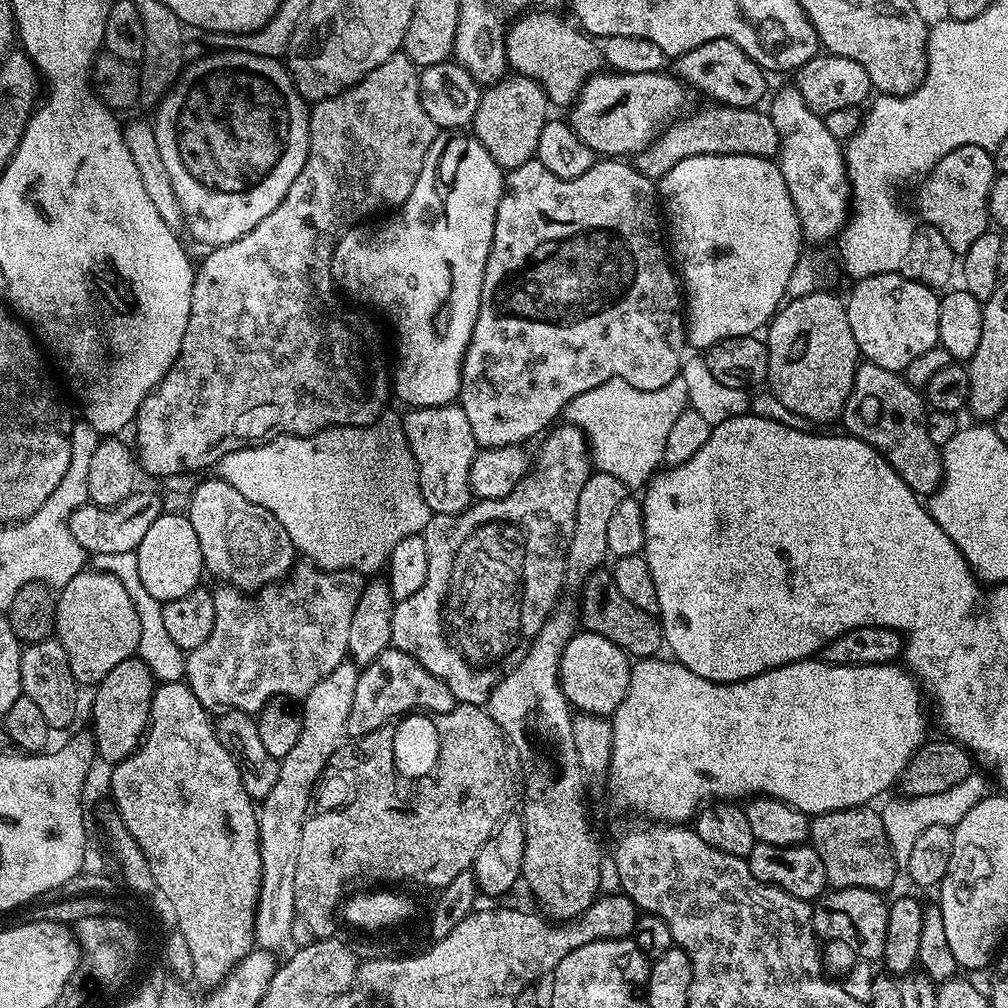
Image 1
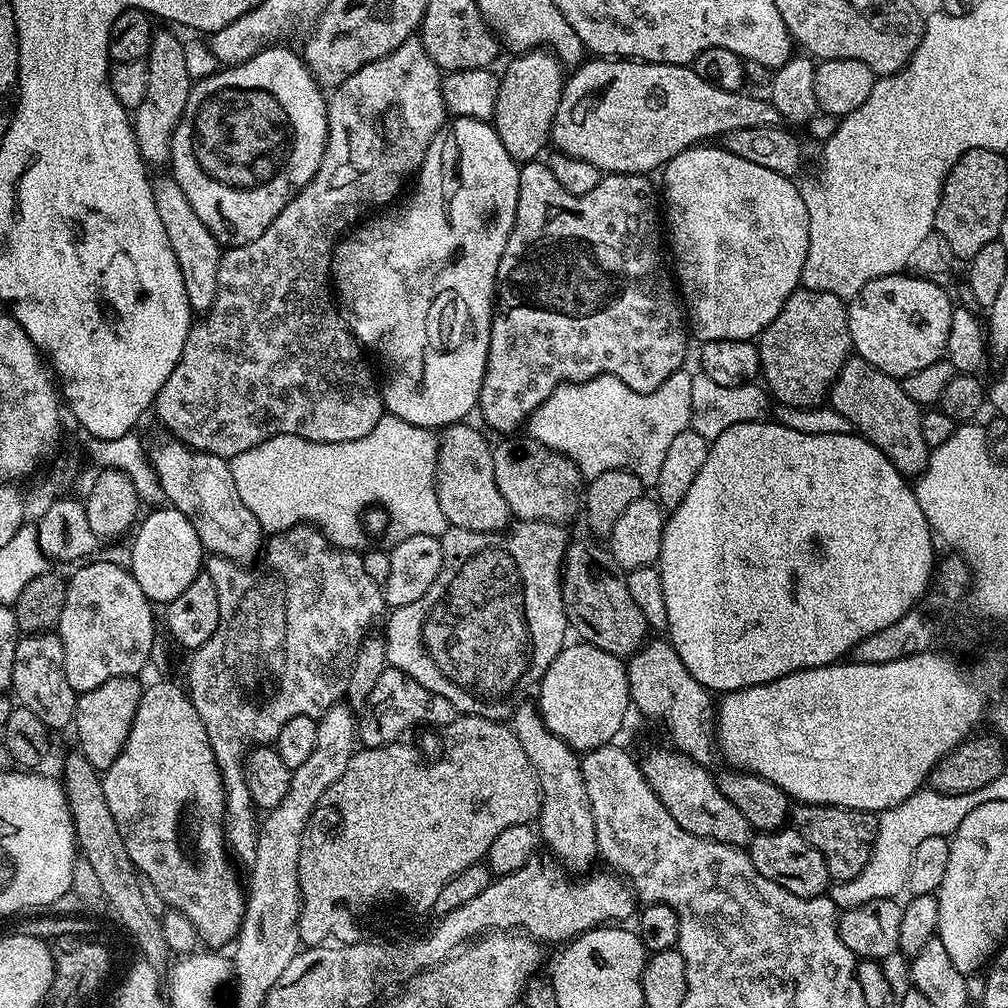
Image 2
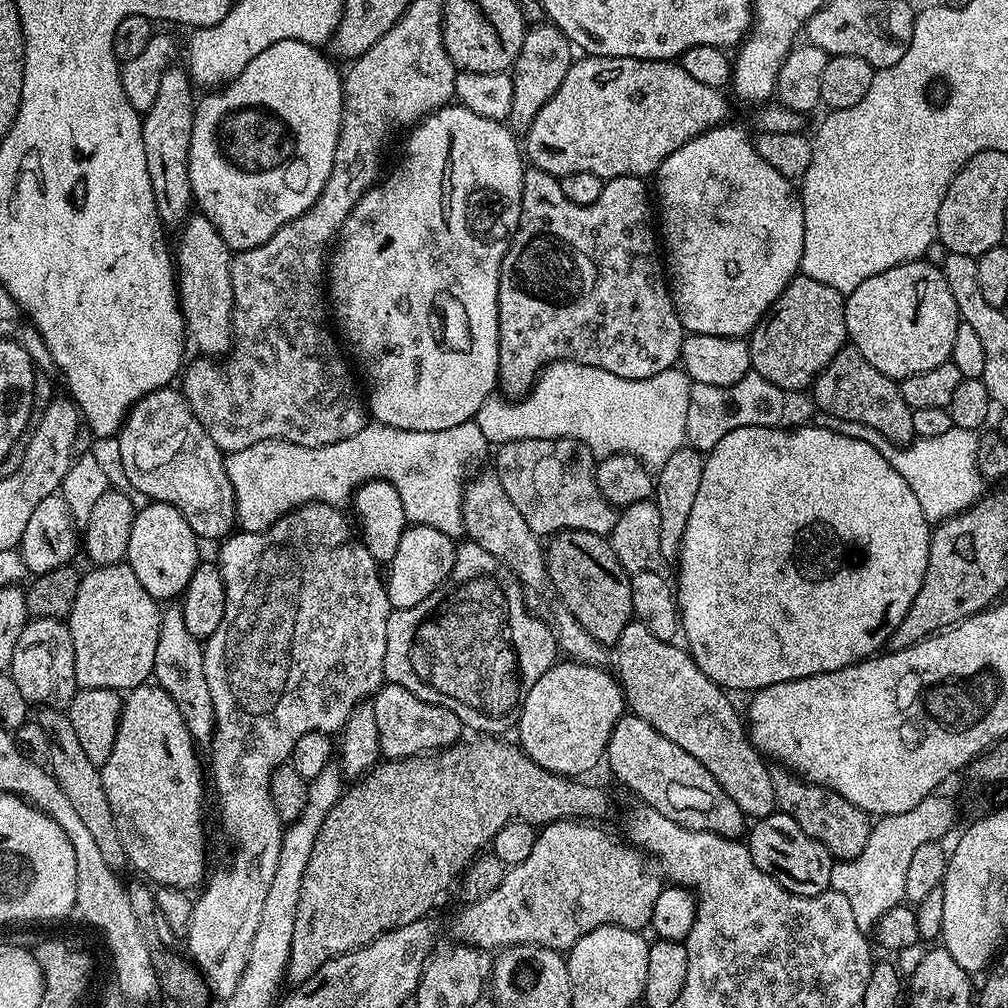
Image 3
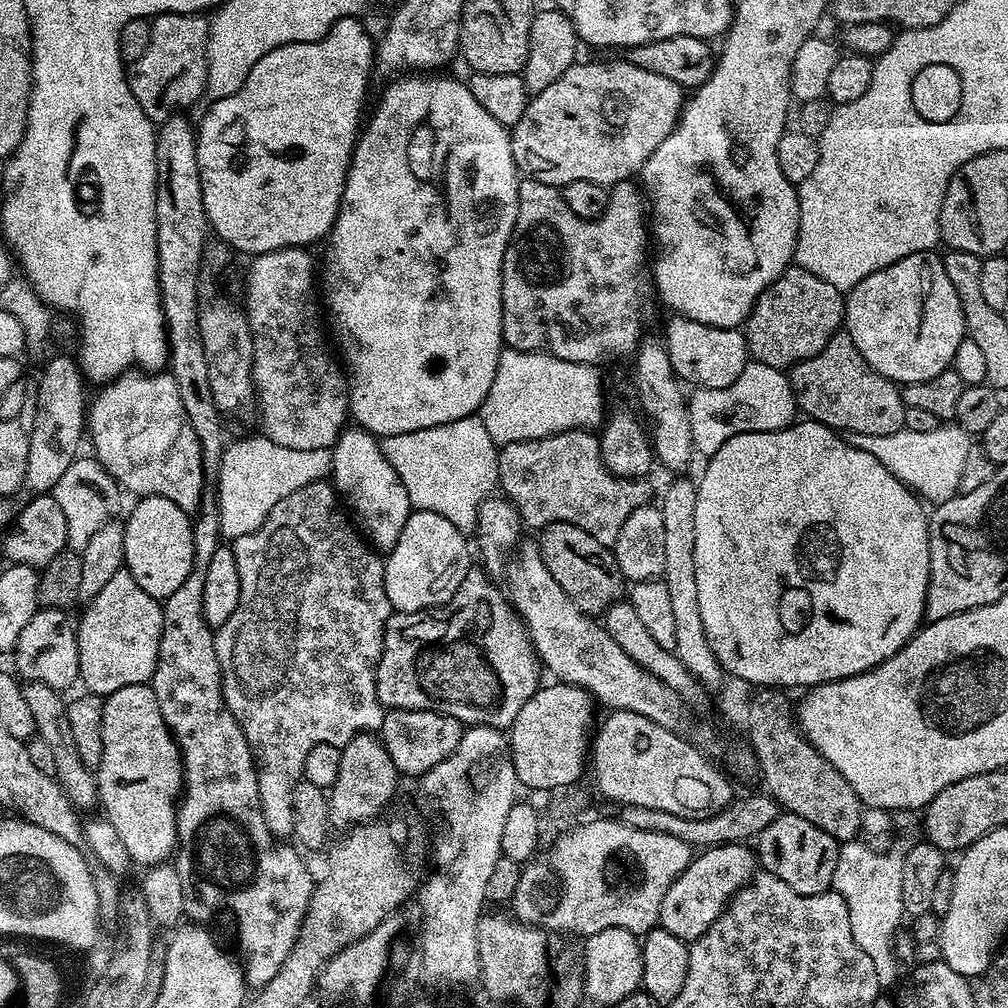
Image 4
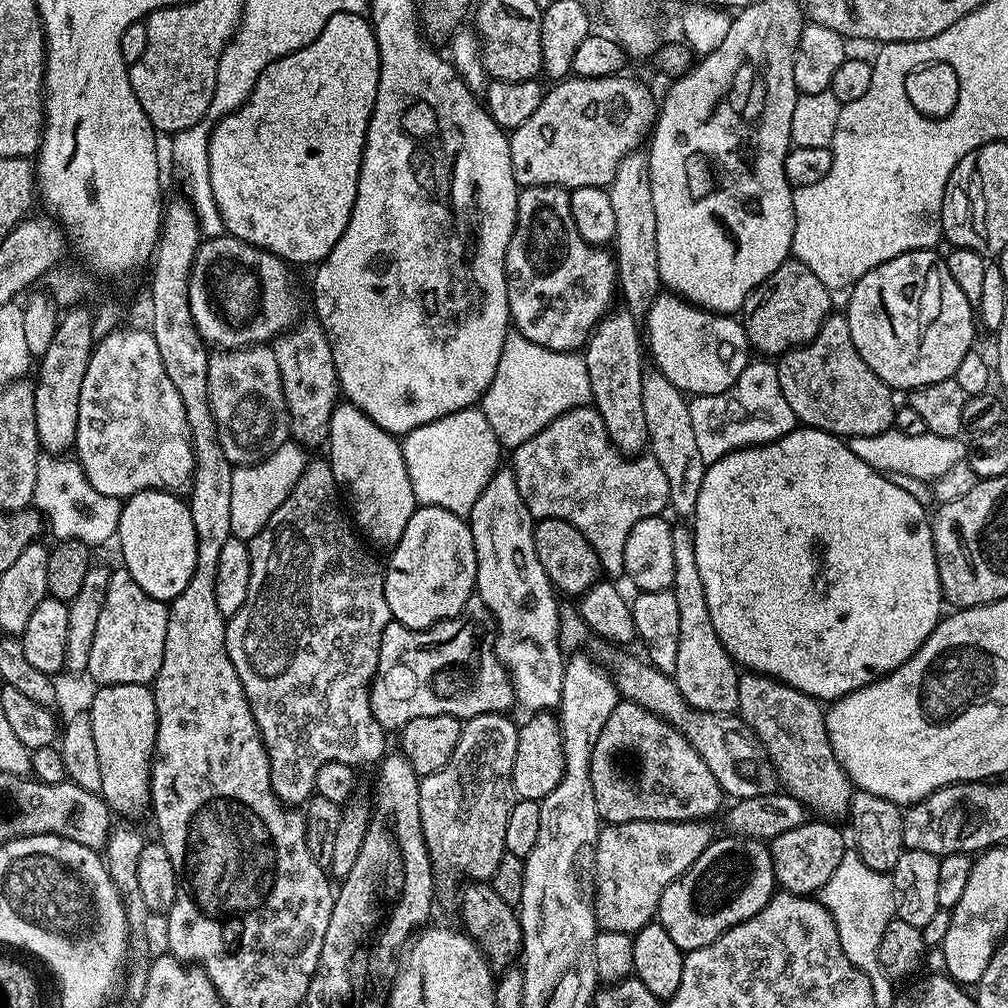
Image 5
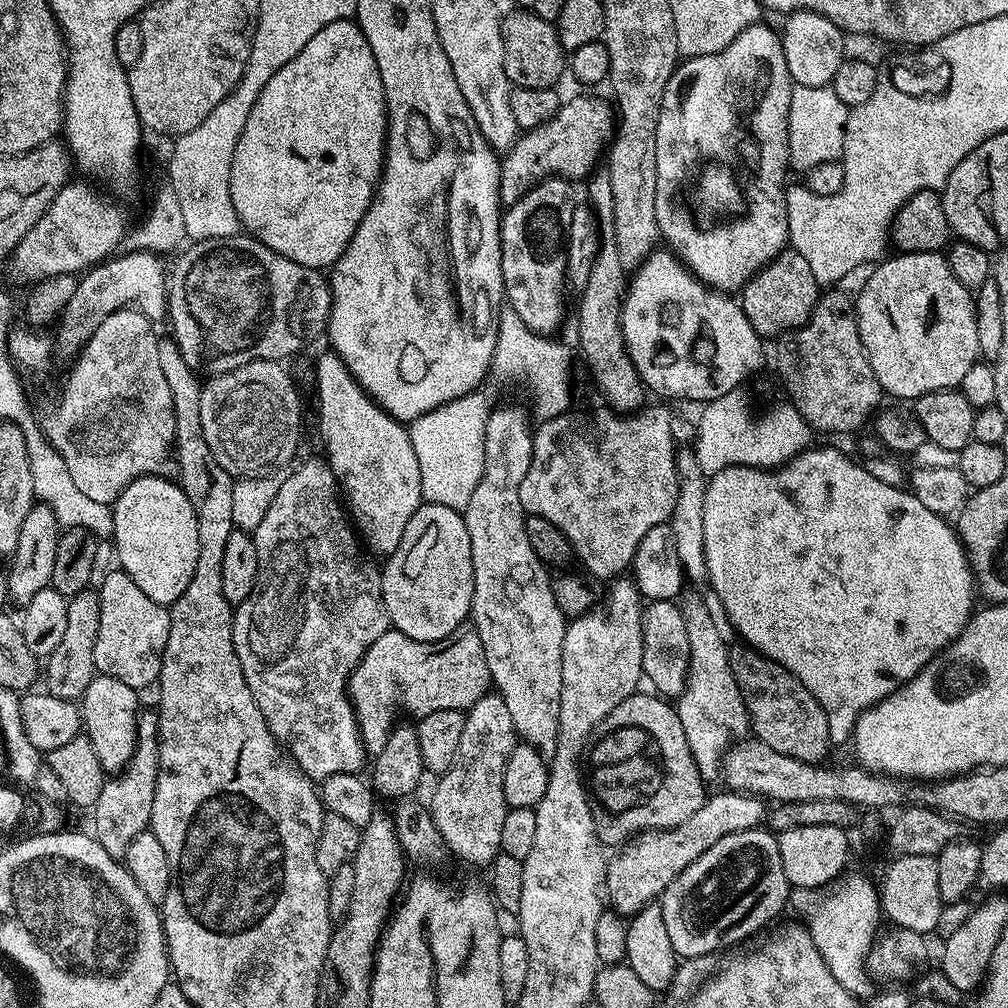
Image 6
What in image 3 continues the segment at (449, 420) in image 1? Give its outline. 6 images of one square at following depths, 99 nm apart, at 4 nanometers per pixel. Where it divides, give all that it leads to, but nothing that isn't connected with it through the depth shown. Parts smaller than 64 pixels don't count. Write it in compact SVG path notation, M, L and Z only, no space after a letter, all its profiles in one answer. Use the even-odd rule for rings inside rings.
M494 470L474 476L465 483L462 498L462 518L467 539L482 546L482 550L494 554L494 558L499 560L513 577L518 578L529 593L545 587L548 569L546 548L541 537L536 536L530 526L526 526L526 518L522 518L522 514L518 514L518 506L510 502L510 494L502 490L502 482Z

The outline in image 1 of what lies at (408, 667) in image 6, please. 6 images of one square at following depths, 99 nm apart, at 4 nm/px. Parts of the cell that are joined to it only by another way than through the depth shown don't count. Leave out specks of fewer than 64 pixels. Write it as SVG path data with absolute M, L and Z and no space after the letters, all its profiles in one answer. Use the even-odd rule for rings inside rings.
M553 427L543 437L543 440L545 439L544 445L541 446L540 453L534 456L530 474L525 476L524 481L506 498L473 503L467 511L459 512L456 516L437 516L434 514L428 519L428 524L422 533L426 542L426 550L430 554L430 570L426 574L426 582L422 586L422 590L418 590L418 594L410 594L408 600L397 600L396 602L394 626L392 627L392 647L410 654L431 676L438 678L446 686L450 686L450 694L454 694L456 701L461 704L487 705L488 694L500 681L502 669L517 654L527 652L528 647L534 642L542 630L542 626L551 616L552 609L557 607L558 601L561 599L561 597L559 598L560 591L566 588L568 547L570 546L570 538L574 534L574 514L578 514L578 494L582 494L582 486L586 486L588 477L594 471L594 465L588 447L588 437L579 428L560 427Z

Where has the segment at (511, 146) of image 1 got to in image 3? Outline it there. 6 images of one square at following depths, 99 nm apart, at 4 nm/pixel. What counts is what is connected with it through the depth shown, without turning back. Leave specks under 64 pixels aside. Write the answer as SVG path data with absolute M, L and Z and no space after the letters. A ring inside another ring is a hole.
M543 23L536 24L533 28L531 25L525 31L522 50L510 69L514 86L514 106L510 106L508 120L511 127L516 130L528 129L534 122L534 118L538 118L538 110L542 110L542 106L546 106L546 102L550 102L554 90L558 90L558 86L562 86L562 78L566 78L566 74L574 62L572 41L568 40L566 34L562 34L562 30L555 24Z

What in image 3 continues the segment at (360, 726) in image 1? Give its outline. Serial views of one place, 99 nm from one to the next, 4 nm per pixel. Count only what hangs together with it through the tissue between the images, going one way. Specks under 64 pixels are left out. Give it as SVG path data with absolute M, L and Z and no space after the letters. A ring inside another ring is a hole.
M385 683L375 693L371 703L374 706L374 719L378 722L378 742L384 760L408 760L435 753L457 743L466 732L454 710L422 702L422 698L410 694L410 690L397 684Z

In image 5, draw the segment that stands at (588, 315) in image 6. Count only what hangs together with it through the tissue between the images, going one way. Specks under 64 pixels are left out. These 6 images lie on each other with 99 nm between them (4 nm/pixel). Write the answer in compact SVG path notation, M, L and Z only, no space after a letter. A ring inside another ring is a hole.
M623 306L613 307L605 312L596 324L596 329L588 335L588 342L582 349L582 355L586 362L586 370L590 374L591 403L598 410L602 422L606 422L610 442L626 456L641 455L648 448L646 414L642 411L642 378L646 371L646 365L644 365L646 356L642 349L642 334L638 329L637 317L632 316L630 310Z

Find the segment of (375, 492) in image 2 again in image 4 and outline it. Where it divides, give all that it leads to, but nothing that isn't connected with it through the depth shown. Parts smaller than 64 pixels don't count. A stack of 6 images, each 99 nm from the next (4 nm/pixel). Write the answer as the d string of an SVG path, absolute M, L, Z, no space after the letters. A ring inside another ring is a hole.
M479 415L467 416L458 422L414 430L410 434L394 434L380 440L386 462L394 466L413 509L430 510L454 522L465 534L475 533L476 519L482 502L498 488L498 445L490 438ZM257 434L245 440L227 445L222 454L220 471L215 475L216 492L220 495L220 534L231 542L258 530L262 522L294 490L302 490L315 480L325 479L332 471L332 453L322 450L290 450L290 446L278 446L269 436Z

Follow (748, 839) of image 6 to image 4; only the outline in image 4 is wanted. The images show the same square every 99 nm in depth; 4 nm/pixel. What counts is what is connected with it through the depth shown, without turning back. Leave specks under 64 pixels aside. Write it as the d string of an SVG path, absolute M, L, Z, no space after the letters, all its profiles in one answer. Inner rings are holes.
M747 843L721 844L719 848L705 848L691 862L688 869L666 890L666 898L662 898L659 927L666 929L674 938L691 942L697 940L728 907L729 900L746 884L752 883L752 877L758 871L755 851Z

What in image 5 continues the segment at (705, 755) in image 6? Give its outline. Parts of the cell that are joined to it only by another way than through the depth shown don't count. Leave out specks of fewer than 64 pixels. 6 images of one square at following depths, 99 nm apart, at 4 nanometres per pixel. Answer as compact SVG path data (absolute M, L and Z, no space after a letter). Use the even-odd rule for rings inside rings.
M673 527L674 538L674 582L672 593L678 601L678 662L674 662L674 677L682 698L698 712L735 713L738 709L738 682L741 673L732 655L722 646L714 622L710 622L710 606L706 606L706 590L702 590L702 578L698 578L698 562L694 558L694 538L687 527Z

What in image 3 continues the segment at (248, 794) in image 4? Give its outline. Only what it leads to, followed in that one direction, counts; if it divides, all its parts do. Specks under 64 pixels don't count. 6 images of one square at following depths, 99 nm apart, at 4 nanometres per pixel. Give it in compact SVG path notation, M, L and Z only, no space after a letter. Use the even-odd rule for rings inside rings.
M168 606L161 611L160 629L158 630L158 647L154 649L154 666L152 676L170 698L174 698L174 706L186 718L186 726L192 739L197 742L211 741L216 730L214 706L210 702L210 690L206 686L204 673L204 644L186 630L186 621L182 618L182 610L178 606Z

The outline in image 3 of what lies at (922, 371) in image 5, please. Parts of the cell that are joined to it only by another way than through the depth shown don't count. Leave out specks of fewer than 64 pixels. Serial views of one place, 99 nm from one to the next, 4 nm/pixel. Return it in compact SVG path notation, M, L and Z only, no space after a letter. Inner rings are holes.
M921 258L894 266L882 274L874 274L874 278L866 278L862 286L847 293L844 309L851 347L859 350L874 370L894 381L905 380L910 374L922 374L922 370L934 370L934 366L942 366L952 359L954 333L962 321L958 306L954 306L954 297L950 295L950 286L946 286L944 269L939 263L931 264L928 258Z

